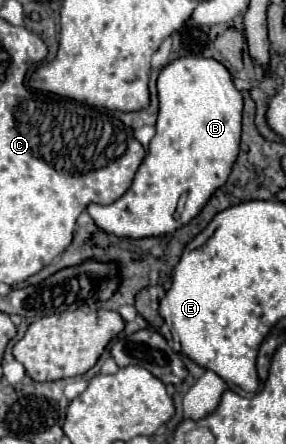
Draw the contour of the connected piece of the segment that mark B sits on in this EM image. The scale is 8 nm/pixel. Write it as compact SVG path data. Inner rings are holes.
M195 56L177 58L161 70L157 78L157 90L159 90L159 116L155 124L157 134L149 142L149 152L135 174L133 186L113 204L87 206L87 212L93 218L93 222L107 234L115 234L121 238L163 236L177 230L179 226L189 224L201 212L201 208L211 198L211 194L225 184L237 160L243 98L241 98L241 92L233 86L231 76L221 62L209 60L209 58L195 58ZM183 192L187 192L185 210L183 210L183 216L175 220L173 218L175 206Z

